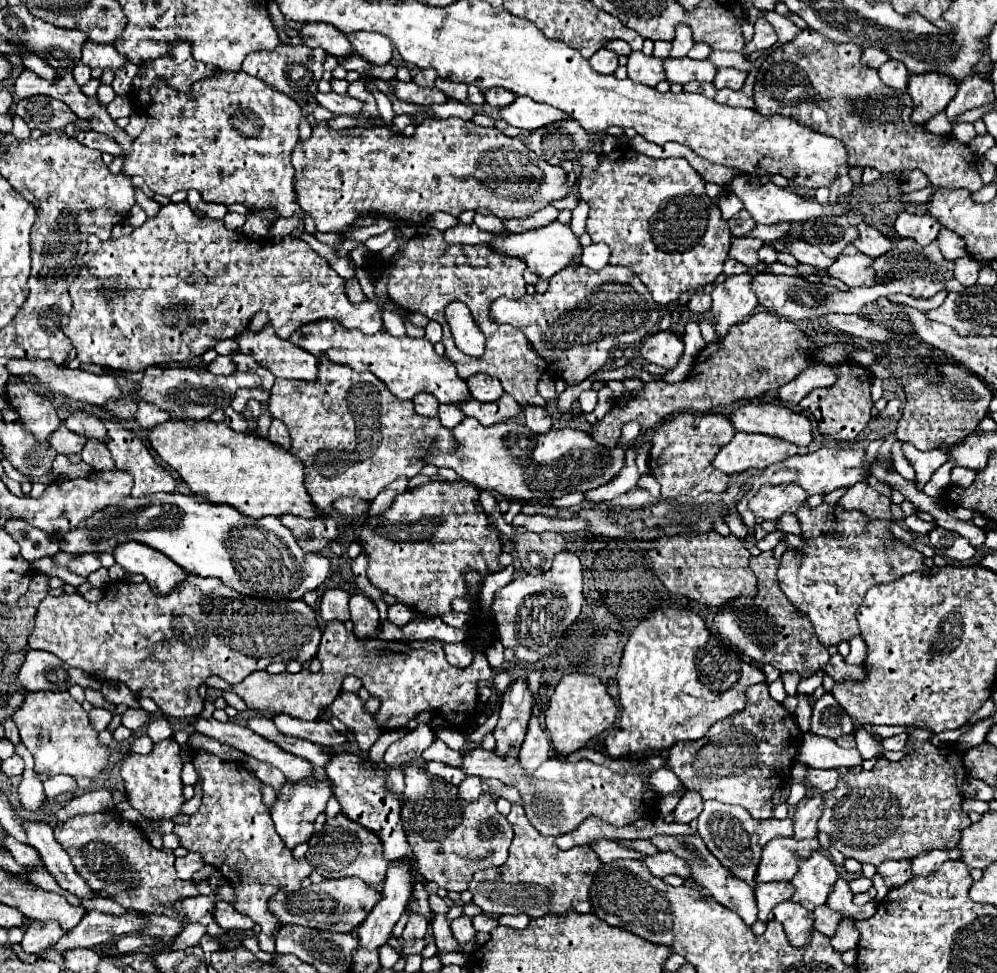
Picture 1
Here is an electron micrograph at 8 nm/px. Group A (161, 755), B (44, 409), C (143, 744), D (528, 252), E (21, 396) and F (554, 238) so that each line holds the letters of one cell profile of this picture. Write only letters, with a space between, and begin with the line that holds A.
A
B E
C
D F

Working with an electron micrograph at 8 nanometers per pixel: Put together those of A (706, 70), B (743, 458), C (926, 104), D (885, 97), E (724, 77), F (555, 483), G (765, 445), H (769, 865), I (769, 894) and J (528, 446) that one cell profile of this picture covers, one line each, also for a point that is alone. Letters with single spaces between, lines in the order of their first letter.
A
B G
C
D
E
F J
H
I

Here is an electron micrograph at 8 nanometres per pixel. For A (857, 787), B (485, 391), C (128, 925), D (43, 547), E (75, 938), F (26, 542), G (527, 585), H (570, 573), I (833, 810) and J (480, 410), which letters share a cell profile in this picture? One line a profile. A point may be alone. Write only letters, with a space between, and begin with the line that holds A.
A I
B
C E
D F
G H
J

